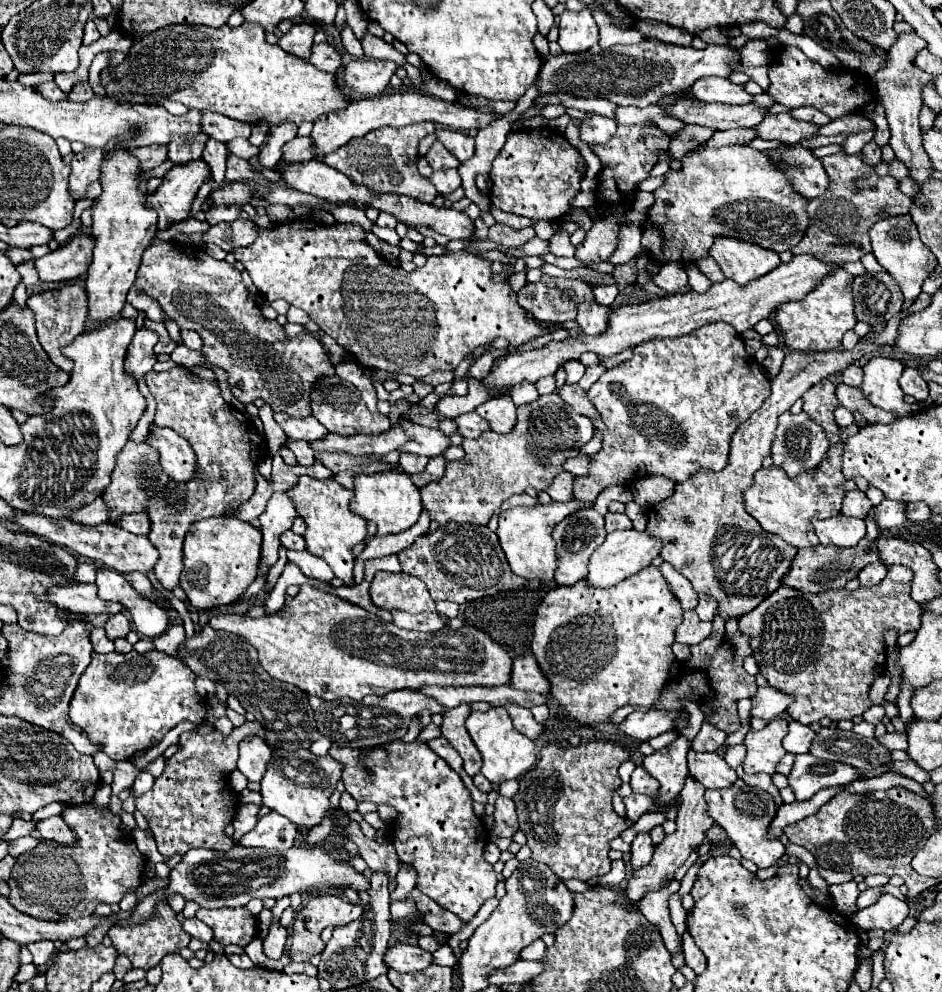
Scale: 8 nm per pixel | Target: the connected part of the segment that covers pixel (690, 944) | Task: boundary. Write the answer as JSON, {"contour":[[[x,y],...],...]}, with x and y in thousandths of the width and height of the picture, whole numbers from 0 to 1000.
{"contour":[[[731,941],[725,943],[725,963],[727,963],[727,971],[729,971],[740,983],[748,979],[748,975],[751,975],[748,963],[744,961],[742,955],[738,955],[738,949],[734,947]]]}

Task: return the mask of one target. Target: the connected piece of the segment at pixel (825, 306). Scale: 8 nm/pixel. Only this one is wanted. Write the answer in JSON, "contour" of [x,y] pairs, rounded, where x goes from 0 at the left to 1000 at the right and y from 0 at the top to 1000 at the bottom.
{"contour":[[[886,271],[880,279],[872,283],[872,287],[861,293],[855,301],[827,307],[823,311],[821,322],[829,336],[829,342],[840,354],[884,354],[893,350],[893,342],[899,334],[903,334],[910,326],[908,307],[903,295],[906,279],[897,271]]]}

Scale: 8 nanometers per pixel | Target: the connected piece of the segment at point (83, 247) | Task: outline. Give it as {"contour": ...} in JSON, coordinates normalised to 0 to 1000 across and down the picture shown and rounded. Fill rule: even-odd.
{"contour":[[[80,237],[63,251],[54,253],[44,261],[37,261],[35,267],[44,283],[50,283],[50,285],[73,283],[73,281],[86,279],[92,273],[97,265],[97,253],[99,253],[99,239]]]}

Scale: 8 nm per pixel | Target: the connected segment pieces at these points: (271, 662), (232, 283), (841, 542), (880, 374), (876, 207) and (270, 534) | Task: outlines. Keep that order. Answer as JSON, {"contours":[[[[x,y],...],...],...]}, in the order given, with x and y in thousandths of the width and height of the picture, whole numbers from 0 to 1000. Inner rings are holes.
{"contours":[[[[328,588],[320,590],[317,598],[309,606],[305,606],[303,612],[292,620],[266,624],[260,620],[239,618],[226,622],[222,630],[226,634],[260,642],[275,656],[275,668],[288,682],[305,686],[328,701],[341,703],[343,707],[356,707],[360,703],[373,703],[381,707],[387,701],[409,701],[413,697],[443,695],[447,691],[530,693],[540,691],[542,686],[542,660],[511,634],[494,630],[489,634],[470,632],[462,638],[432,636]]],[[[162,243],[152,255],[152,263],[148,267],[143,287],[158,299],[167,301],[173,314],[190,328],[190,332],[203,332],[213,338],[215,342],[213,356],[226,370],[235,370],[237,374],[241,374],[241,386],[245,390],[245,396],[258,408],[264,408],[275,400],[292,416],[300,414],[307,416],[309,420],[326,420],[330,418],[330,410],[328,410],[330,392],[341,380],[356,378],[356,370],[349,366],[349,360],[345,358],[341,346],[332,338],[320,336],[315,340],[307,340],[294,324],[281,322],[273,305],[260,291],[256,275],[241,263],[226,261],[213,249],[203,249],[201,245],[190,245],[190,243],[177,243],[177,245]]],[[[893,517],[882,523],[863,523],[863,531],[874,549],[908,551],[918,541],[918,525]]],[[[927,360],[916,370],[916,374],[918,374],[918,382],[916,382],[914,394],[925,408],[946,414],[954,420],[973,416],[978,412],[973,408],[963,408],[959,404],[959,394],[954,390],[959,368],[954,364],[939,362],[939,360]]],[[[895,150],[886,156],[874,158],[874,168],[880,174],[880,189],[874,197],[865,199],[857,207],[859,231],[855,241],[840,251],[840,255],[861,255],[878,265],[912,263],[918,255],[925,255],[923,229],[935,221],[965,215],[969,203],[956,195],[954,182],[939,176],[933,178],[925,166],[916,162],[916,154],[901,156]]],[[[292,495],[283,505],[281,517],[275,521],[277,537],[279,537],[279,555],[277,555],[277,570],[275,576],[283,578],[288,570],[294,568],[294,553],[296,553],[296,539],[309,533],[311,523],[315,521],[311,505],[305,497]]]]}

